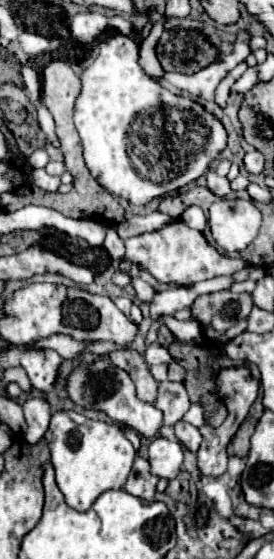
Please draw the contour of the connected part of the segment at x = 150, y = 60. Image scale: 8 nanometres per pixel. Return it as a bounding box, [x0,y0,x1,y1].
[138,22,164,78]

